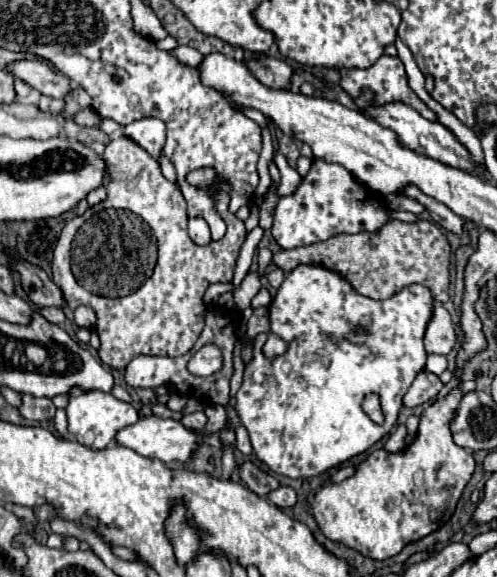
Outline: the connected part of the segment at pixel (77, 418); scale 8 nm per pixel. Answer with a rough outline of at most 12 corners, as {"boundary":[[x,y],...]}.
{"boundary":[[71,390],[69,432],[93,450],[137,424],[131,404],[105,392]]}

